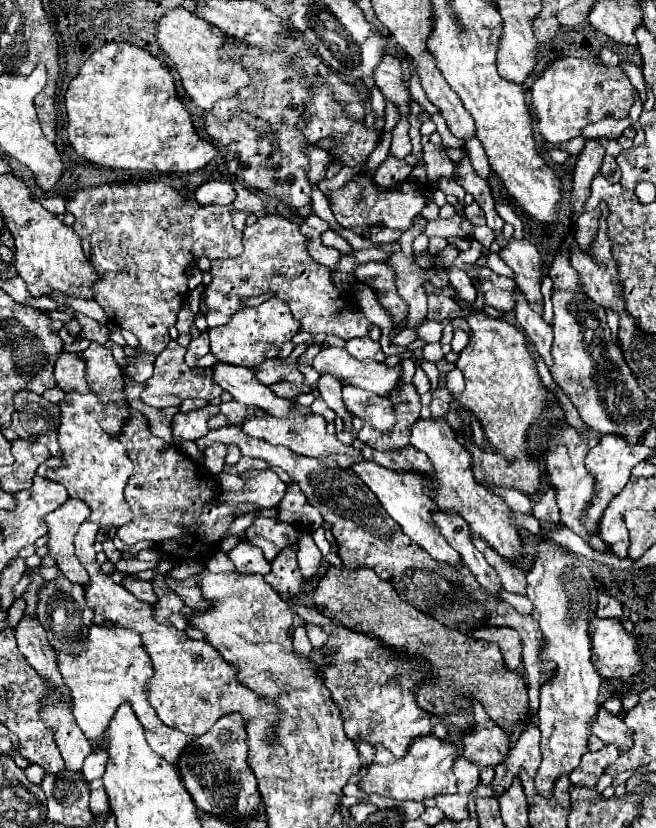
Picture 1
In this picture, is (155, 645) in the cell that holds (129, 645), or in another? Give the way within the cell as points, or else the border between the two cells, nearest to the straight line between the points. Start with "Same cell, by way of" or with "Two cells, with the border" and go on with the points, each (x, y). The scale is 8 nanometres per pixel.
Two cells, with the border (93, 625), (114, 626), (134, 630), (140, 635), (142, 645), (144, 645), (144, 649), (154, 666), (154, 676), (150, 679), (147, 686), (150, 700)

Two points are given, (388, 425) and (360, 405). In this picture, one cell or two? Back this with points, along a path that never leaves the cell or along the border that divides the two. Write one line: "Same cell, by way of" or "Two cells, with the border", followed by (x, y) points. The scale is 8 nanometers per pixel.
Same cell, by way of (360, 411)

